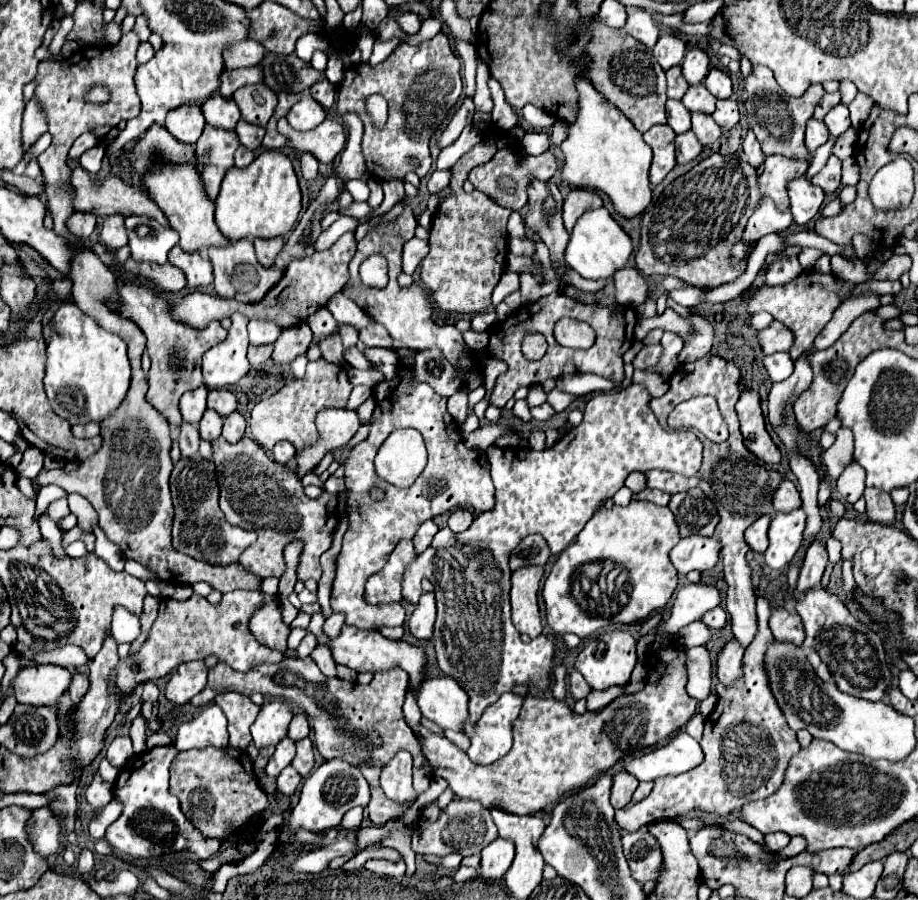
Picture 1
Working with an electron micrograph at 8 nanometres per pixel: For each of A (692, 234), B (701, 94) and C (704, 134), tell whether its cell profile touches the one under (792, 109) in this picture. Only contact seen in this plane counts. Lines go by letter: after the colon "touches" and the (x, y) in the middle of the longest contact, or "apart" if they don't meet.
A: touches (788, 157)
B: apart
C: apart

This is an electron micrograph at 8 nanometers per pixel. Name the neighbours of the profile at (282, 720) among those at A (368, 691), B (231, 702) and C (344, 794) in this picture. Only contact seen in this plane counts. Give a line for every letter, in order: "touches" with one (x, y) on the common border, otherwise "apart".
A: touches (285, 700)
B: touches (251, 724)
C: apart

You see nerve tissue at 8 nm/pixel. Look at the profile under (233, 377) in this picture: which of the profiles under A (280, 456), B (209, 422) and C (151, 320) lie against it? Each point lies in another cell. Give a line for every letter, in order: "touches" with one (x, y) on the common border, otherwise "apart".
A: apart
B: apart
C: touches (203, 354)

